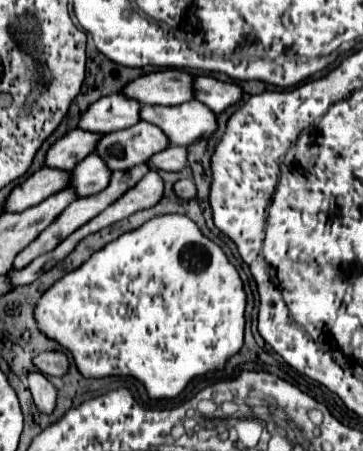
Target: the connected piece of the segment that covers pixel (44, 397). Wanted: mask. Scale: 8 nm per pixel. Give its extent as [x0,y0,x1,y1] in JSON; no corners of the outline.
[27,373,57,413]

